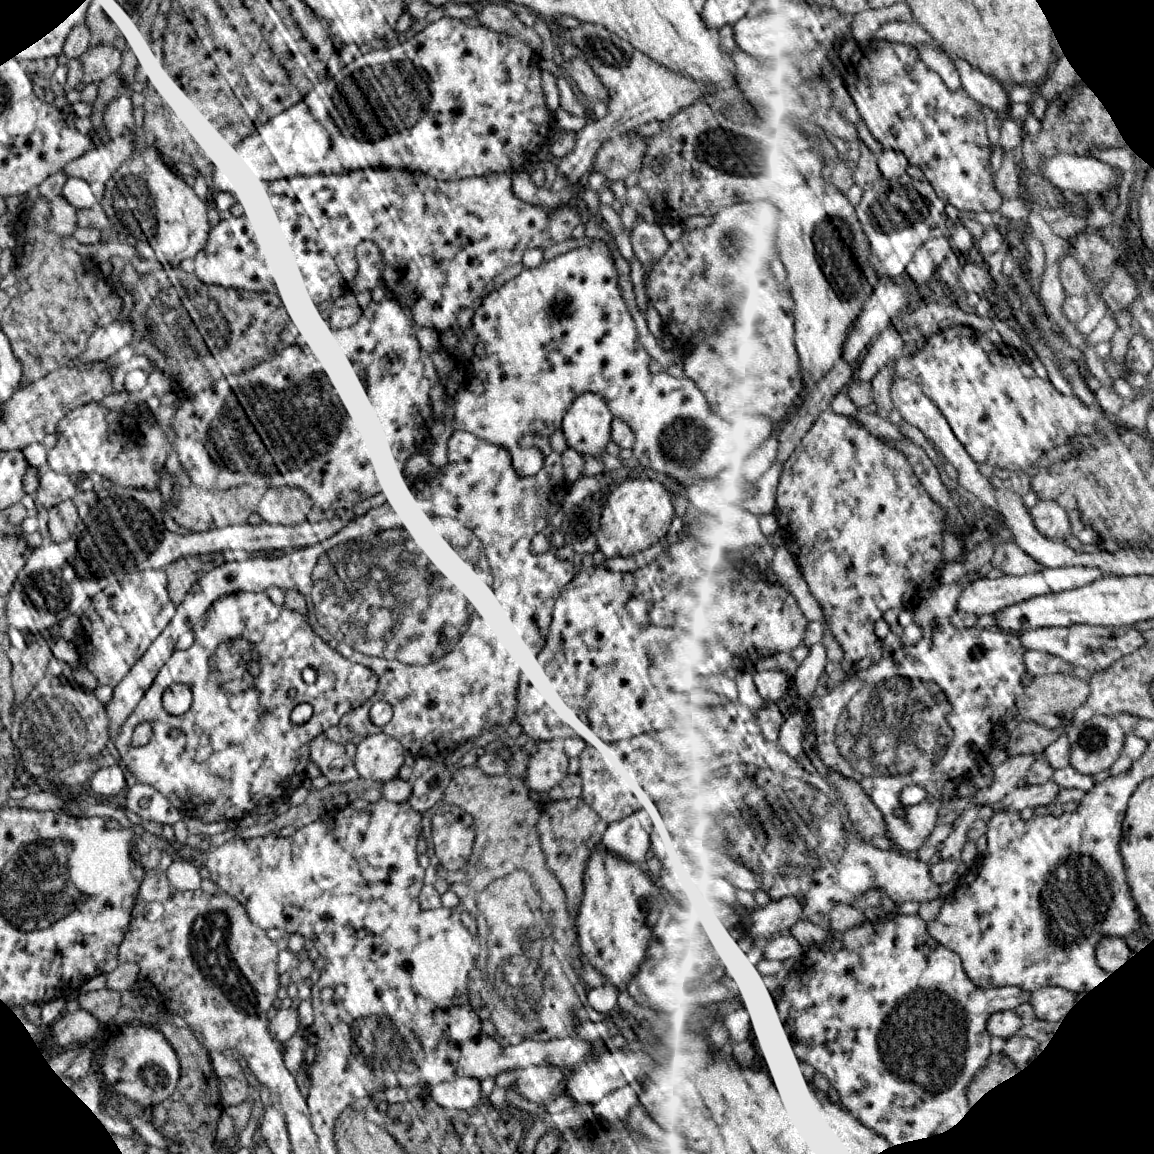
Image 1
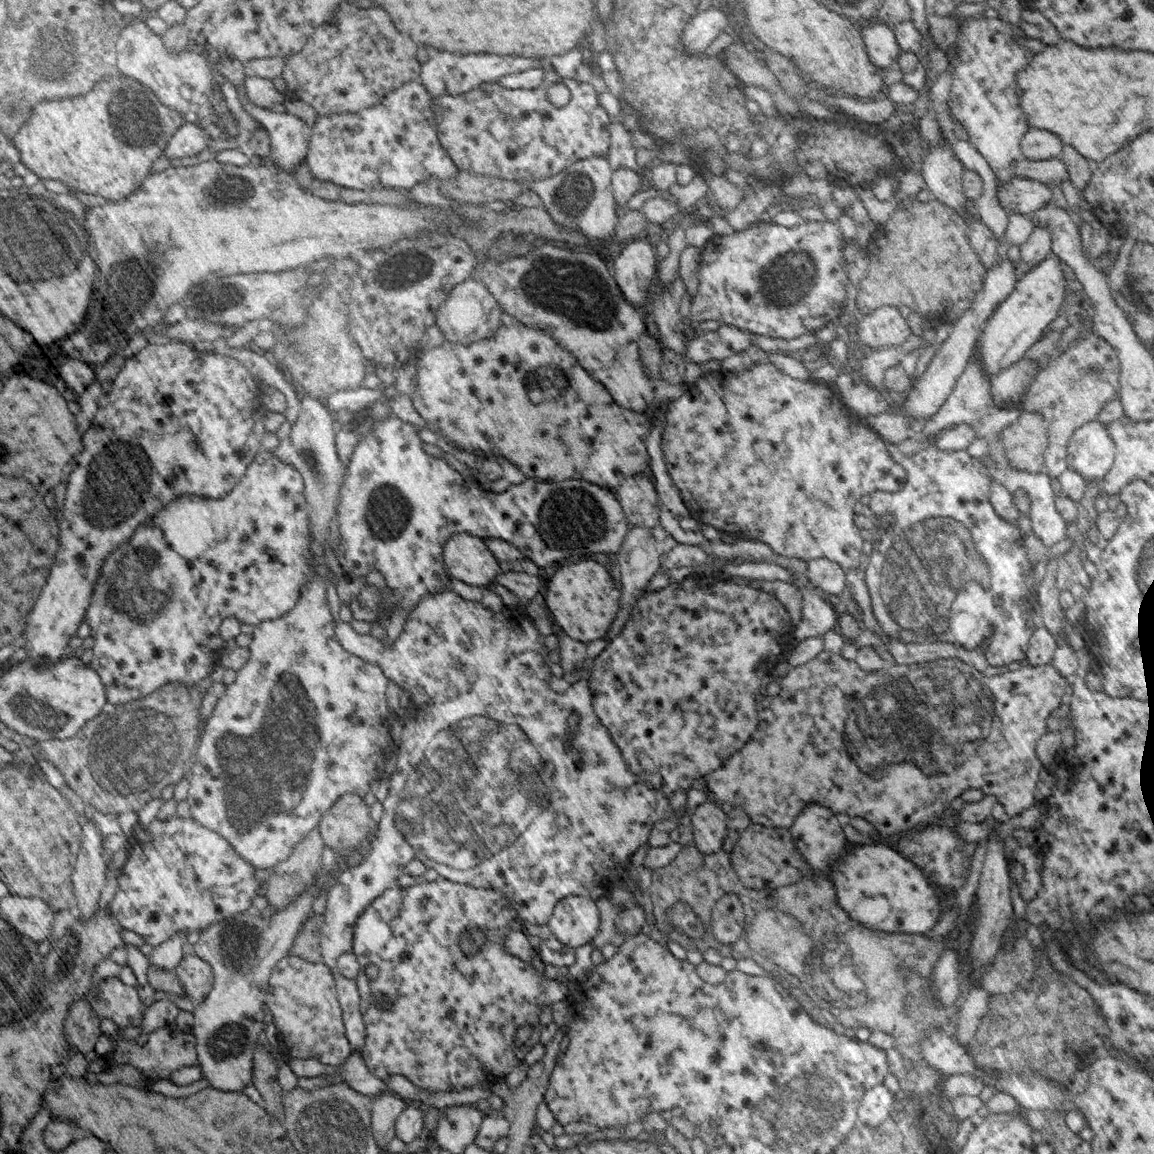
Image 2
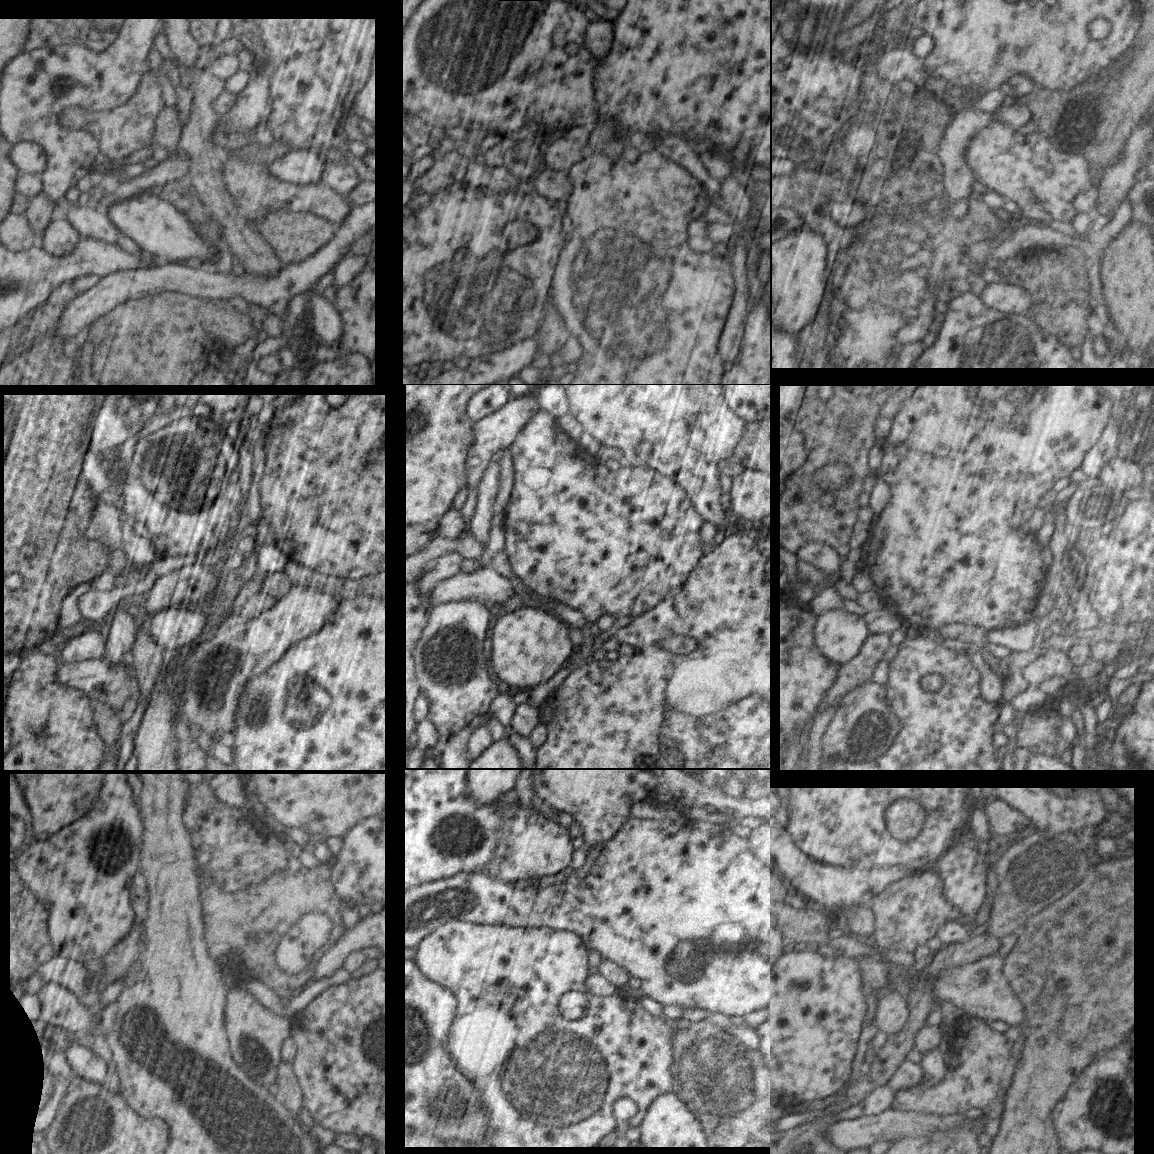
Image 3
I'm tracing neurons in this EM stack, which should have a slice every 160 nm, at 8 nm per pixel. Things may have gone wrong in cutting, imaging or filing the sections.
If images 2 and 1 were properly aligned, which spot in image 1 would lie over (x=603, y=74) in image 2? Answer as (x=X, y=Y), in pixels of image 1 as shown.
(x=1013, y=139)

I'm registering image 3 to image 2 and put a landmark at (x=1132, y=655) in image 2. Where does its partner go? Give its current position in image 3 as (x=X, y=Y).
(x=542, y=92)

